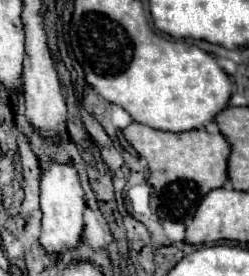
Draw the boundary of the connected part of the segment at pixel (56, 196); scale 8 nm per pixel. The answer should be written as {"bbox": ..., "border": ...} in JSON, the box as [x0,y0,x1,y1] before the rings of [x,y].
{"bbox":[41,164,85,256],"border":[[[51,164],[41,176],[41,212],[43,212],[43,228],[41,228],[41,246],[49,256],[63,254],[81,242],[83,234],[83,212],[85,198],[79,184],[77,170],[71,164]]]}

